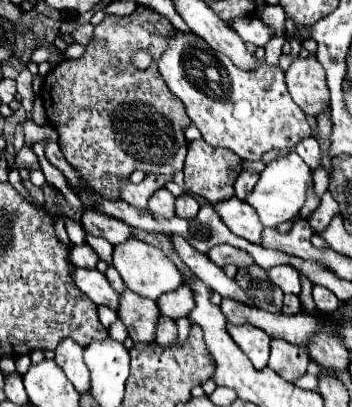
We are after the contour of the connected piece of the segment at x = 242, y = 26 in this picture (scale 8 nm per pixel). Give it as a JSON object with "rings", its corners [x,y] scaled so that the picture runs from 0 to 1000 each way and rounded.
{"rings":[[[693,42],[693,47],[665,47],[653,66],[699,101],[722,106],[733,115],[750,115],[773,96],[773,76],[733,47],[733,42]]]}

